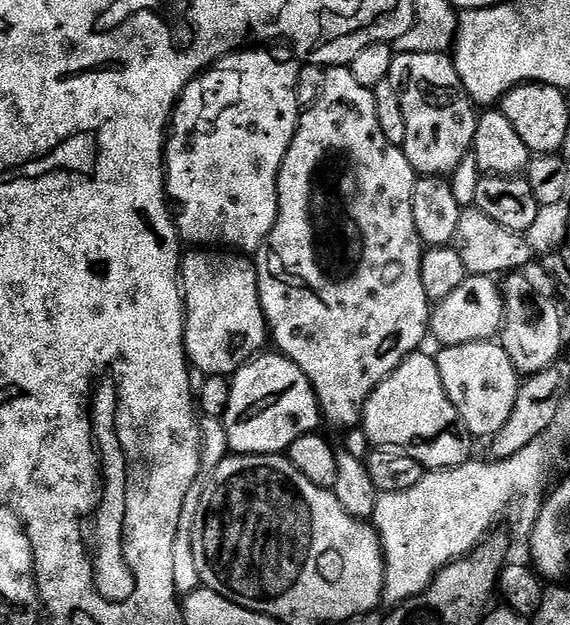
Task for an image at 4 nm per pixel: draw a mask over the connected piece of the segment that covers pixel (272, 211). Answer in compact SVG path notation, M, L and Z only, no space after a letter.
M241 50L230 53L229 56L224 57L219 66L213 66L207 72L197 76L195 80L191 80L184 88L184 93L180 95L179 100L176 101L176 111L172 113L164 154L166 187L169 201L175 208L176 231L180 233L180 239L185 245L192 244L188 246L211 246L216 250L239 250L244 254L252 254L262 247L276 221L278 214L278 174L282 162L286 158L286 150L290 150L290 142L296 133L302 111L300 92L296 89L300 84L301 65L292 58L279 60L278 57L271 56L268 52L248 51Z

